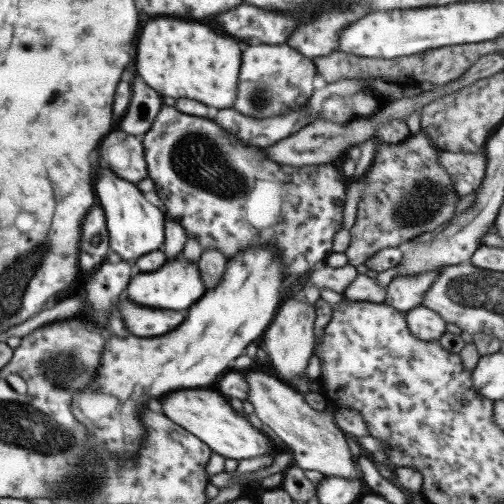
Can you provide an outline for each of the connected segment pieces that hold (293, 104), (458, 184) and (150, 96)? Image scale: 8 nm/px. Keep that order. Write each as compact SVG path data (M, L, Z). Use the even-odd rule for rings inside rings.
M286 44L248 46L242 52L240 88L234 108L238 112L244 112L246 116L256 116L256 118L268 118L268 116L280 115L282 112L286 113L292 108L299 108L308 104L312 96L314 76L316 76L316 68L312 60Z
M442 150L438 156L440 165L450 173L455 190L460 197L474 193L482 185L487 158L482 153L464 153Z
M136 78L132 84L131 96L132 100L121 118L120 128L130 135L145 134L162 108L162 98L140 78Z

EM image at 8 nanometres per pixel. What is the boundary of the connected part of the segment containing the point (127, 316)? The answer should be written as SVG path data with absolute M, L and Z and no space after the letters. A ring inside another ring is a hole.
M122 296L118 304L120 312L124 314L124 322L128 330L136 336L162 336L166 332L172 332L178 328L186 314L184 312L168 312L168 310L152 310L152 308L140 308Z

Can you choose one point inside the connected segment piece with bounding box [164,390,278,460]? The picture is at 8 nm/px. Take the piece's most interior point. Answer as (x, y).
(206, 414)

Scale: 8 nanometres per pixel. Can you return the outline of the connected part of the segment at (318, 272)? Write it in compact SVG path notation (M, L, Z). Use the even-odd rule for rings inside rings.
M348 264L342 268L332 268L325 265L314 268L310 277L303 278L298 286L303 287L308 284L308 286L316 286L320 290L326 288L326 290L334 290L334 292L343 294L344 289L354 282L356 275L358 272L354 265Z

